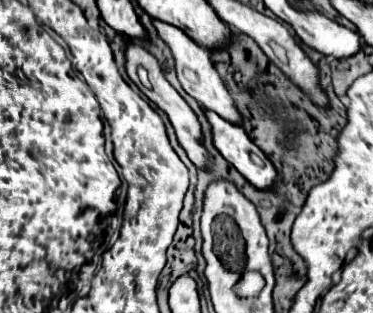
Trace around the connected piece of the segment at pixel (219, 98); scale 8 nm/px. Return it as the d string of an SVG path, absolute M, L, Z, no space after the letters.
M152 19L152 23L154 23L154 27L156 27L160 39L162 39L162 41L168 45L168 49L172 51L172 57L174 57L174 63L176 63L178 81L182 83L184 91L186 91L190 97L194 97L202 107L206 107L206 109L218 113L218 115L224 117L226 121L230 121L230 123L240 123L242 117L240 117L238 109L234 107L234 101L232 101L232 97L230 97L226 85L222 83L218 71L216 71L214 65L210 63L210 53L208 53L204 47L200 47L198 43L194 43L194 39L190 39L182 29L178 29L178 27L174 27L174 25L168 25L168 23L164 23L164 21L158 21L158 19Z

